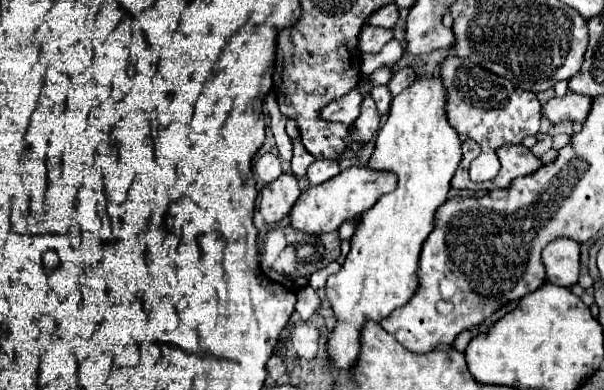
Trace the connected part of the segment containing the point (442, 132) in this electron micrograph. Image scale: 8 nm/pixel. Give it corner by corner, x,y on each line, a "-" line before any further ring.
417,77
411,87
401,91
391,99
387,123
381,127
375,139
375,151
371,155
371,169
393,171
399,177
397,189
389,195
383,195
369,211
361,215
357,231
351,241
351,251
341,271
331,275
327,281
327,297
335,311
337,325
329,335
329,361
339,369
353,367
359,353
359,333
365,321
381,321
393,309
405,305
417,289
417,265
419,253
425,237
433,231
433,217
441,203
447,201
451,179
461,161
461,139
457,131
449,125
445,115
445,87
441,77

